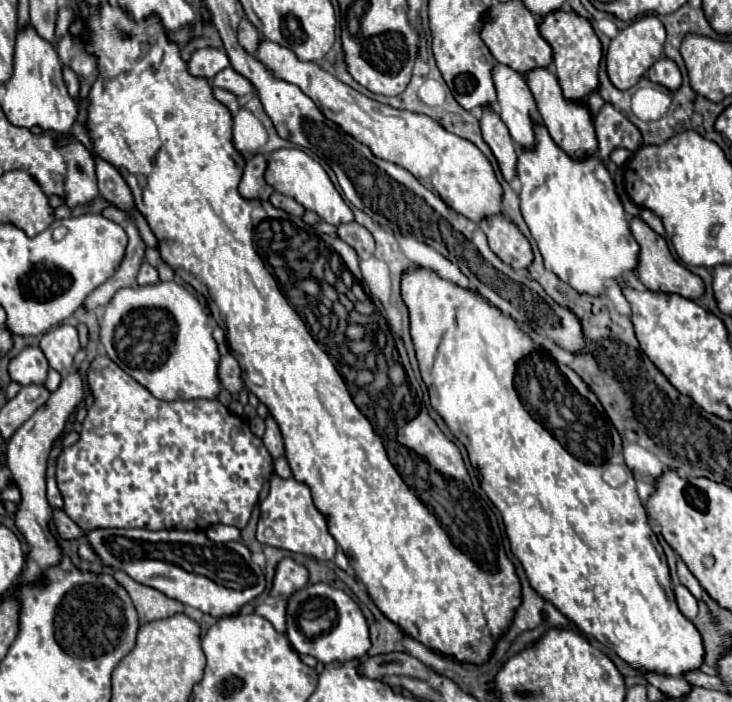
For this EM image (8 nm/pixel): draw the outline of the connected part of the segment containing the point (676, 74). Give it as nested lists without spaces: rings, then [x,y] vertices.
[[[662,55],[648,71],[648,79],[654,83],[660,83],[664,87],[668,87],[670,91],[676,91],[682,83],[682,75],[680,69],[674,61],[670,61],[666,55]]]

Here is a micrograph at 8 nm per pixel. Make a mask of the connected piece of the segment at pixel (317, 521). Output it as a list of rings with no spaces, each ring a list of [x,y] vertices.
[[[278,475],[272,477],[270,493],[260,505],[260,521],[256,537],[262,545],[272,545],[292,553],[306,553],[320,561],[334,561],[338,547],[328,531],[326,515],[322,515],[312,503],[310,489],[304,483],[298,483],[294,477],[280,479]]]

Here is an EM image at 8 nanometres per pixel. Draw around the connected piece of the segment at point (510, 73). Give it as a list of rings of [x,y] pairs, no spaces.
[[[496,63],[494,85],[498,93],[498,115],[508,127],[518,151],[534,149],[534,129],[540,125],[534,97],[520,73]]]

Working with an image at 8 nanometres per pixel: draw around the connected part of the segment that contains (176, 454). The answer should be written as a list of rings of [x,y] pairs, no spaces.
[[[98,355],[88,371],[88,385],[94,395],[94,405],[88,409],[88,415],[84,419],[84,427],[80,433],[80,441],[74,443],[72,447],[62,449],[58,457],[58,467],[56,467],[56,481],[58,489],[64,499],[64,511],[66,515],[78,523],[82,529],[206,529],[208,525],[214,523],[224,523],[224,525],[234,525],[238,529],[246,527],[252,507],[258,501],[258,493],[262,489],[262,483],[270,477],[272,473],[272,457],[262,445],[262,441],[250,431],[248,421],[232,415],[218,399],[198,399],[198,401],[160,401],[156,399],[148,389],[144,389],[138,381],[134,381],[126,371],[122,371],[114,361],[110,361],[106,355]]]

